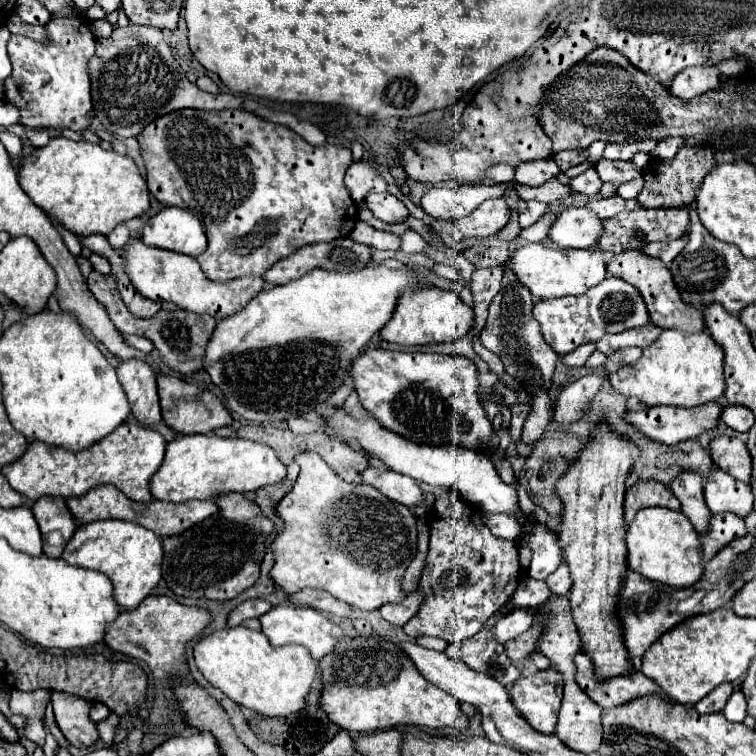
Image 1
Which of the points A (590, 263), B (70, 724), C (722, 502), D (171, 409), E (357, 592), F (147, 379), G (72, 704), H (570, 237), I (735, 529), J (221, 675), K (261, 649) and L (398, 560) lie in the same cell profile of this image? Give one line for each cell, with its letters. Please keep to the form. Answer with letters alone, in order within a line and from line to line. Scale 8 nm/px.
A
B G
C
D
E L
F
H
I
J K

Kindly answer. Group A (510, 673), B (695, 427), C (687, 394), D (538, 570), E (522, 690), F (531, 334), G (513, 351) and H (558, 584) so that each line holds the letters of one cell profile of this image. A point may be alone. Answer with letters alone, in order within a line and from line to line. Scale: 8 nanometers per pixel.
A
B
C
D
E
F G
H

